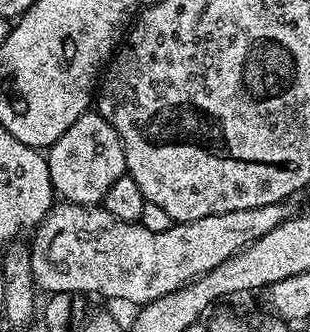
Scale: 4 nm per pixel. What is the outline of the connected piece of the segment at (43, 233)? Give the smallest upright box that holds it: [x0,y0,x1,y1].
[29,201,289,304]

